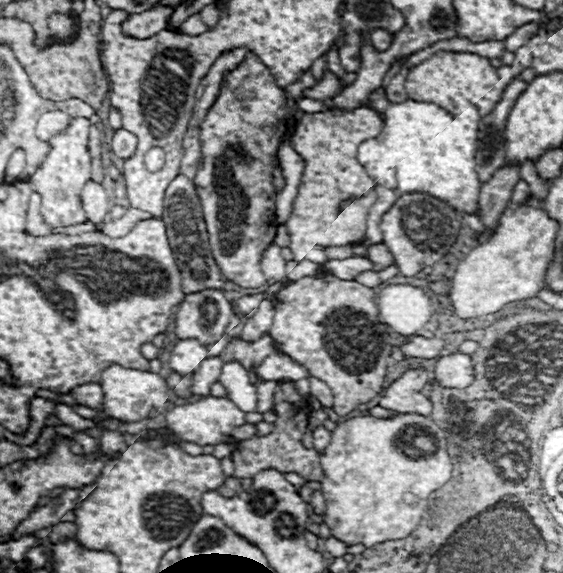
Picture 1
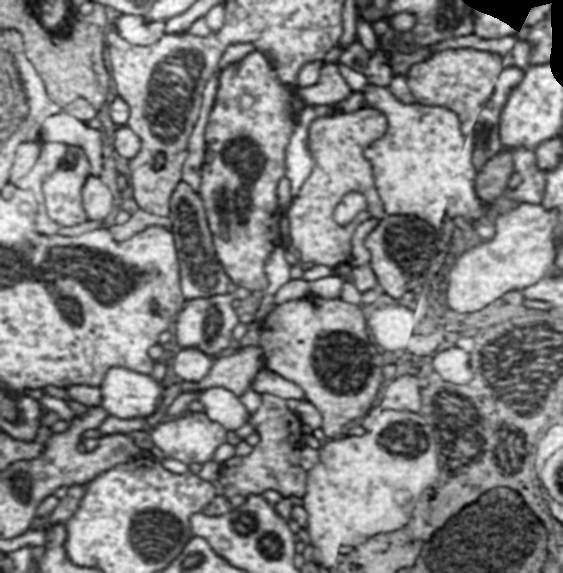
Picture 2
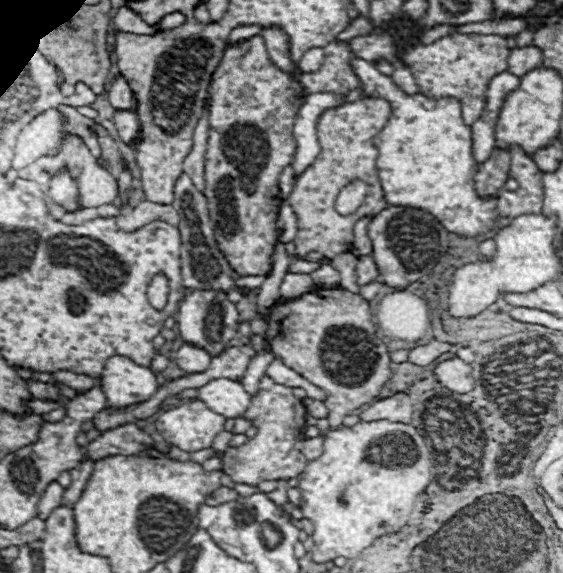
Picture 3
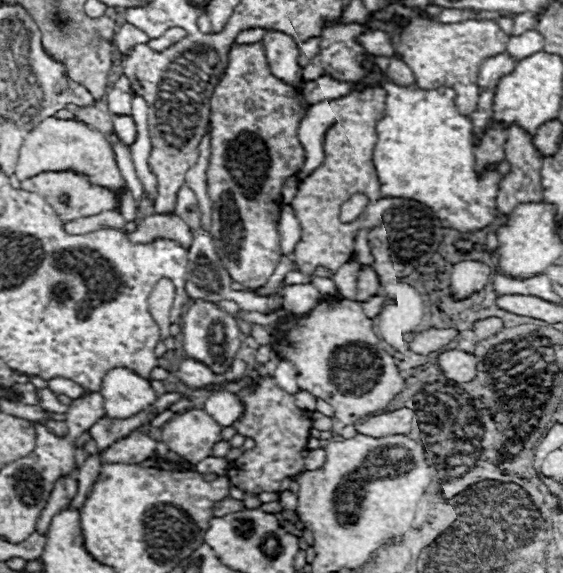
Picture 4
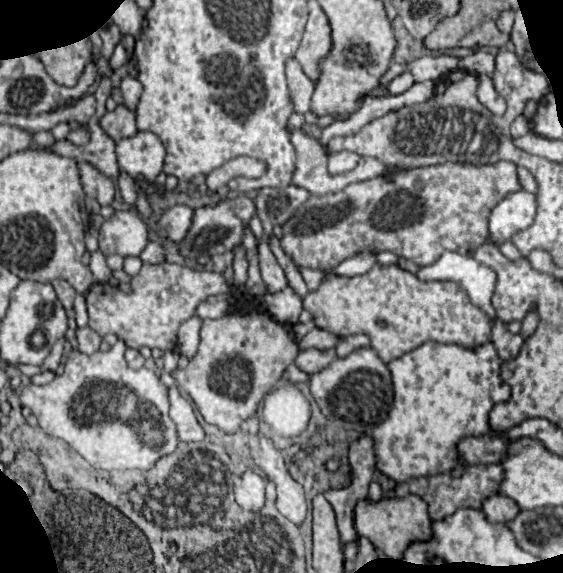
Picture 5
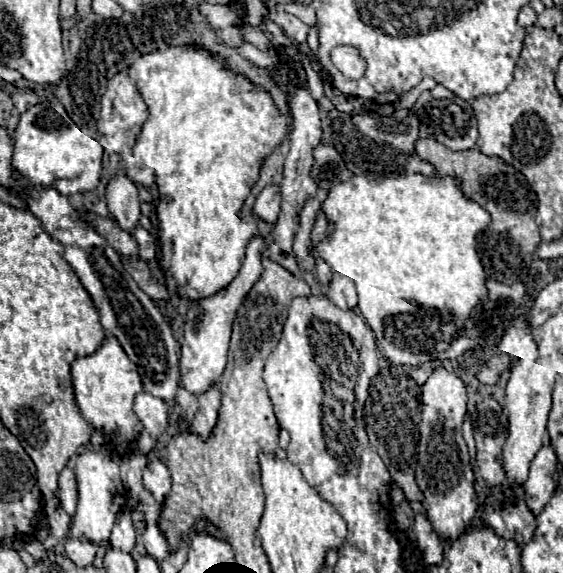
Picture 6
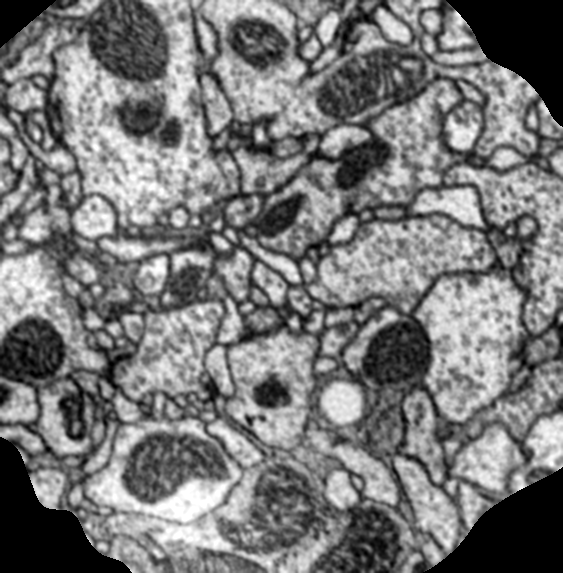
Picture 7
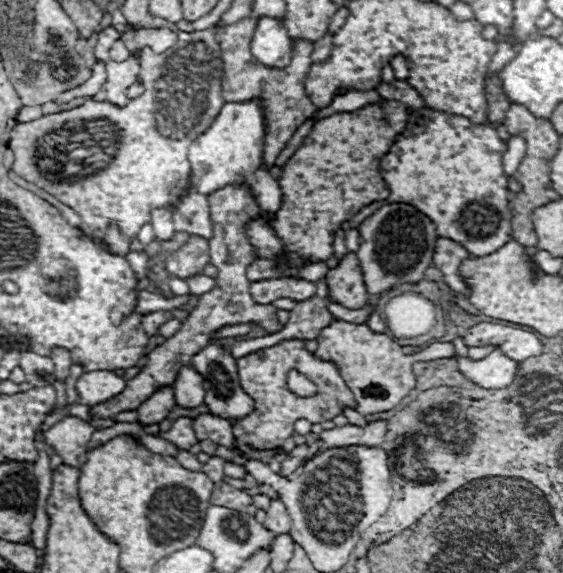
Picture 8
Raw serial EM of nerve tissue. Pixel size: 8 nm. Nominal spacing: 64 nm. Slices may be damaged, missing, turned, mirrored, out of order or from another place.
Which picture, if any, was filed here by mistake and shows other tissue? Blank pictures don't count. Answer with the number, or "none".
6

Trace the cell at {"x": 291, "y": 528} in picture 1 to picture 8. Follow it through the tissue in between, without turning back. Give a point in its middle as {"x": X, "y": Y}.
{"x": 218, "y": 534}

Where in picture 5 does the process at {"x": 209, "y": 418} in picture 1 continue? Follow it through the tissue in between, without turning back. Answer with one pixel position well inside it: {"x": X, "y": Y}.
{"x": 125, "y": 234}

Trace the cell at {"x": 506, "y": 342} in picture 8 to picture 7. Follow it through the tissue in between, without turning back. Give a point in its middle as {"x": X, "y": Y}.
{"x": 380, "y": 486}

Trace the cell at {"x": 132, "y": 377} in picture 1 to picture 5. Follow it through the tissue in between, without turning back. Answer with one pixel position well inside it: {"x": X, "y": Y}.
{"x": 140, "y": 156}

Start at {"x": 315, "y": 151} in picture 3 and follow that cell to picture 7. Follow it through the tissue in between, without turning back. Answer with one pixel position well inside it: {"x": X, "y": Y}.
{"x": 460, "y": 204}

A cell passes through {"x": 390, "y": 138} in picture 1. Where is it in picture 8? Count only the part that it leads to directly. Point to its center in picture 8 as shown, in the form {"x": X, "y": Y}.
{"x": 453, "y": 171}

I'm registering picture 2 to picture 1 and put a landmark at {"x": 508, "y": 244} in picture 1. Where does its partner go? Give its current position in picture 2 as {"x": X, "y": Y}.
{"x": 503, "y": 242}

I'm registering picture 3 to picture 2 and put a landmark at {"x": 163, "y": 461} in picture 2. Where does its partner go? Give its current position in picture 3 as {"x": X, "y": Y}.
{"x": 167, "y": 450}

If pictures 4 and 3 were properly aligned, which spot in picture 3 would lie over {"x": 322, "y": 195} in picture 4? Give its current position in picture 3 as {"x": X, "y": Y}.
{"x": 318, "y": 185}

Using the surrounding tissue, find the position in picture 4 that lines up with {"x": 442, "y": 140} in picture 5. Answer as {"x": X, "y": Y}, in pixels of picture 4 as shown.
{"x": 190, "y": 101}

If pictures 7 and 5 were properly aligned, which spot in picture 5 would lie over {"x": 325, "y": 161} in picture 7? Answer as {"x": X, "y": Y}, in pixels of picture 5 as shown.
{"x": 372, "y": 189}

